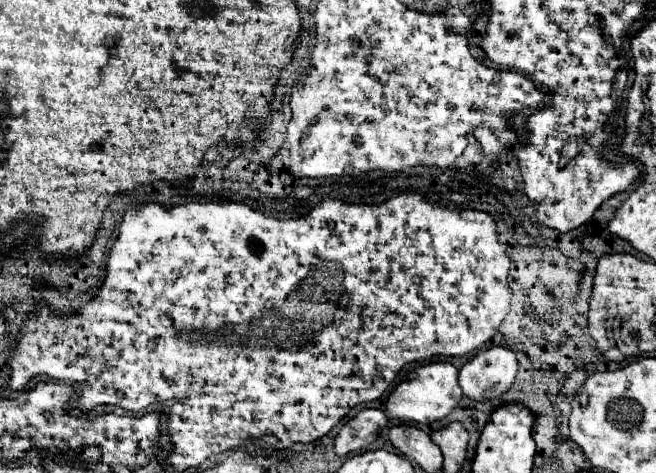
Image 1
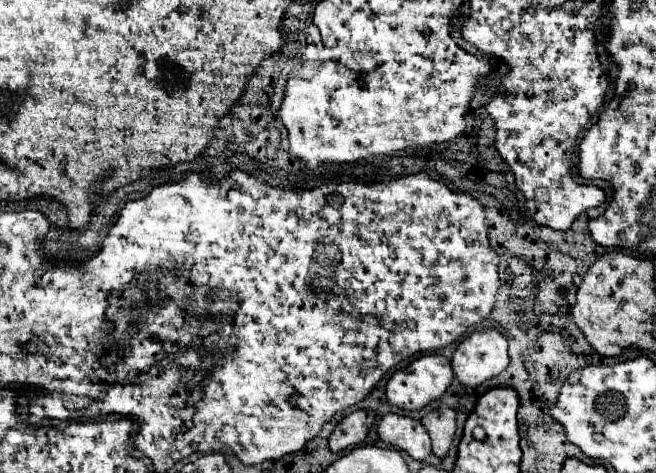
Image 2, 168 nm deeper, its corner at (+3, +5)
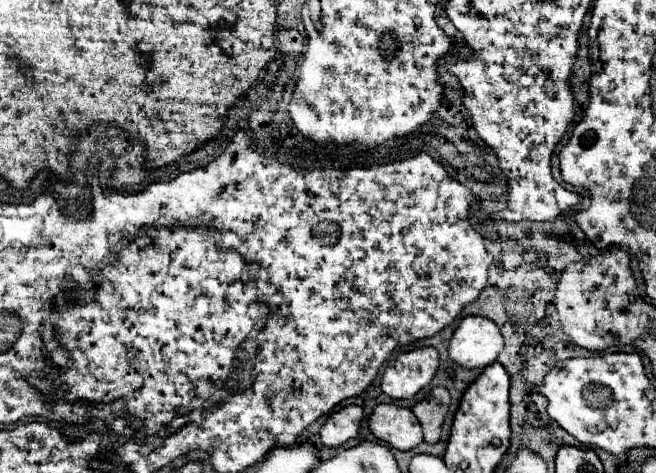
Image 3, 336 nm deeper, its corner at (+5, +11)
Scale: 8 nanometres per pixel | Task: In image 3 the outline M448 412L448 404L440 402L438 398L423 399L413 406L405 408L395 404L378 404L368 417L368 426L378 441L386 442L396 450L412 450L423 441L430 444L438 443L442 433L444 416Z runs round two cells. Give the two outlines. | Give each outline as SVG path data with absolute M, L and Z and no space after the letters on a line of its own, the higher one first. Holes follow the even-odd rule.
M438 398L423 399L413 406L412 413L416 415L423 430L424 441L430 444L438 443L442 433L444 416L448 412L448 404Z
M378 404L368 417L368 426L378 441L386 442L396 450L412 450L424 441L423 430L412 409L395 404Z

